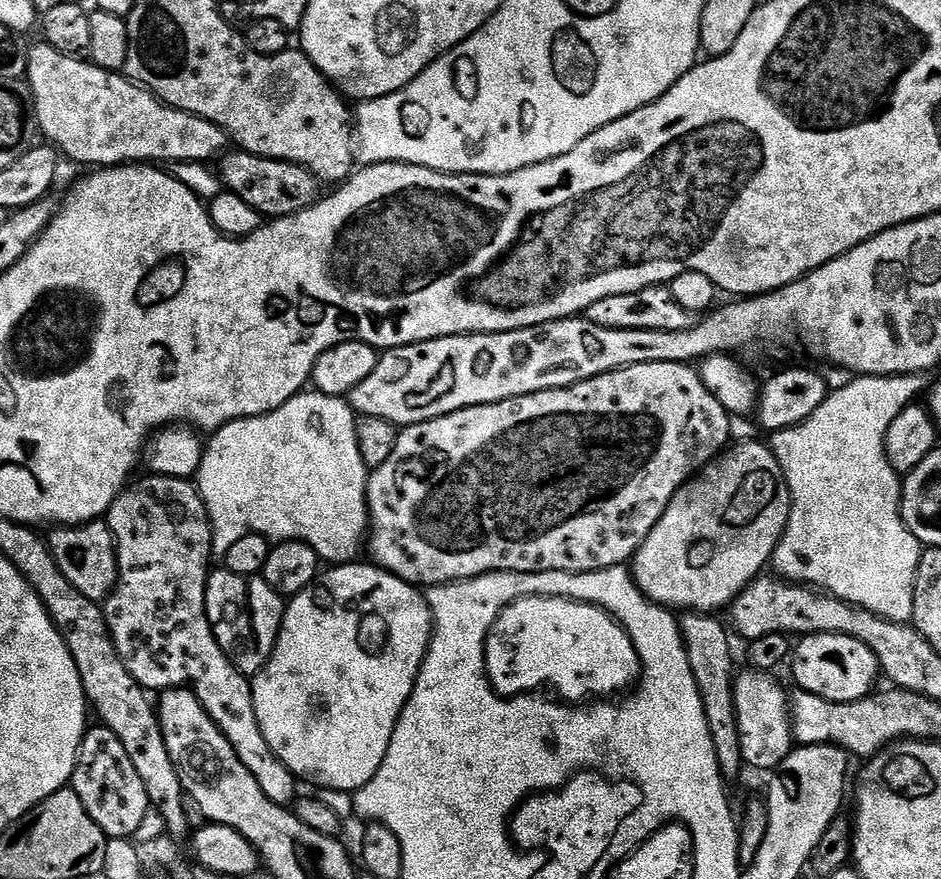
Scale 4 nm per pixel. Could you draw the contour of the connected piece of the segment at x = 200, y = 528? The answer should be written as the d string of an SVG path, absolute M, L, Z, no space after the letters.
M148 474L145 480L134 484L125 487L106 513L112 537L116 540L120 573L115 590L102 604L108 629L122 662L126 662L126 670L130 670L133 678L146 690L190 686L206 712L226 734L238 758L242 758L242 766L254 774L254 782L258 782L262 794L275 804L295 805L298 777L281 762L274 750L270 750L270 742L266 742L266 734L262 734L262 726L258 726L251 679L232 665L222 646L218 646L208 621L206 586L210 575L208 560L213 559L212 523L199 488L191 479L179 480L155 474Z

